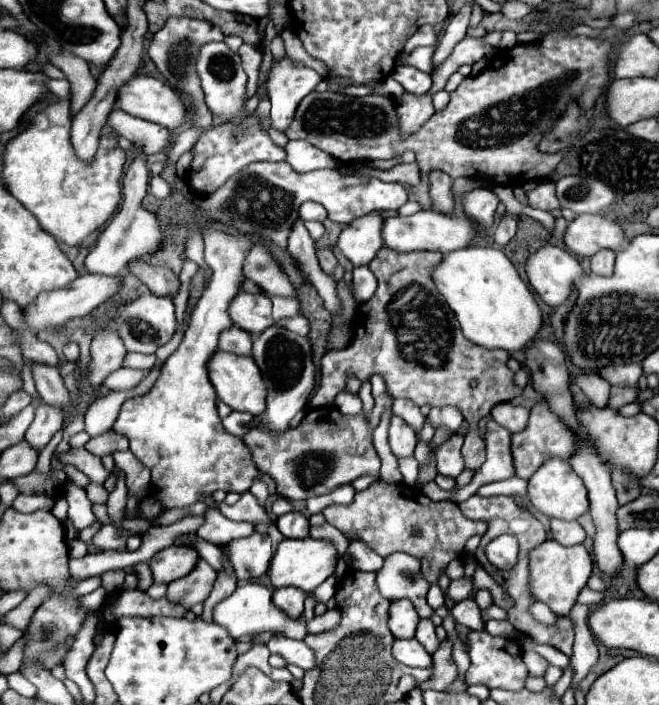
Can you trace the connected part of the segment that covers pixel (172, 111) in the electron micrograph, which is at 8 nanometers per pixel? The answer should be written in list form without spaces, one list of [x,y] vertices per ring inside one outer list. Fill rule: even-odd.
[[[135,76],[121,86],[117,108],[169,130],[179,128],[187,116],[187,108],[179,94],[165,82],[151,76]]]

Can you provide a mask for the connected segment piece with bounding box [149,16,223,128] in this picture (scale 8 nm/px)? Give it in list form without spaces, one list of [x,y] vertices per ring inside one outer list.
[[[171,16],[165,26],[153,36],[153,42],[149,46],[149,58],[155,62],[155,66],[159,68],[159,72],[169,80],[169,84],[179,90],[181,94],[191,96],[191,100],[195,102],[197,110],[193,116],[193,124],[199,128],[205,128],[211,124],[211,112],[205,106],[203,100],[203,90],[197,78],[197,70],[195,70],[195,60],[197,60],[197,50],[211,40],[223,40],[223,32],[217,24],[211,24],[209,20],[201,20],[201,18],[189,18],[189,16]]]

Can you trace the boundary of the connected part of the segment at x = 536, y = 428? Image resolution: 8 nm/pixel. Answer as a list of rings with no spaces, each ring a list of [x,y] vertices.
[[[545,402],[535,404],[531,408],[531,416],[529,416],[525,430],[511,434],[511,456],[513,456],[515,476],[525,478],[525,480],[531,478],[537,466],[541,466],[541,462],[545,462],[545,458],[551,458],[551,456],[567,460],[573,454],[573,446],[575,446],[573,432],[553,412],[547,410]]]

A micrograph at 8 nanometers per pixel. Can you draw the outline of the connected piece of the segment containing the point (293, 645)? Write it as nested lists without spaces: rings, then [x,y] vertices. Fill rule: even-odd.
[[[273,636],[267,642],[267,648],[271,650],[271,654],[283,656],[287,660],[287,664],[295,664],[303,670],[315,668],[315,652],[301,640],[289,640],[289,638]]]

